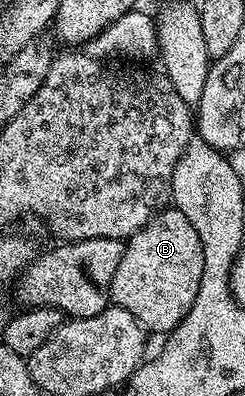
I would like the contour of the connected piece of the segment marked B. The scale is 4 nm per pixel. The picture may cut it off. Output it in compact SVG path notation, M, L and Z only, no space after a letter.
M170 206L153 216L140 231L129 237L125 246L120 266L116 266L116 274L112 274L110 283L113 307L128 310L128 314L132 314L132 318L138 320L147 333L173 332L174 327L188 314L188 310L192 310L192 302L196 302L196 294L200 290L200 278L204 274L204 266L208 259L200 246L200 234L192 230L192 222L188 222L184 214Z

